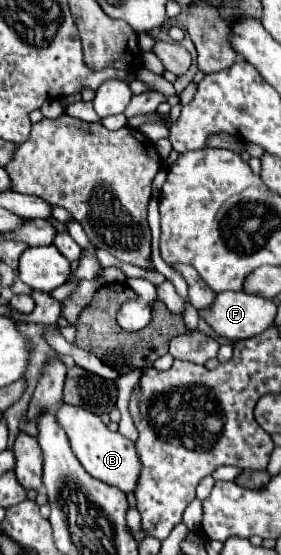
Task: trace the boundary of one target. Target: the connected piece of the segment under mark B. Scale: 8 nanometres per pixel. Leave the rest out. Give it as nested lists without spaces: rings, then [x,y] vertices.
[[[62,403],[62,407],[56,411],[56,417],[58,417],[58,423],[64,427],[64,431],[66,431],[68,439],[70,439],[72,451],[76,453],[78,461],[84,465],[84,469],[92,477],[96,477],[96,479],[100,479],[100,481],[104,481],[108,485],[114,485],[114,487],[122,489],[124,493],[134,493],[140,471],[142,471],[134,441],[126,439],[120,433],[110,431],[102,423],[100,417],[96,417],[94,413],[90,413],[86,409],[78,409],[78,407]]]

